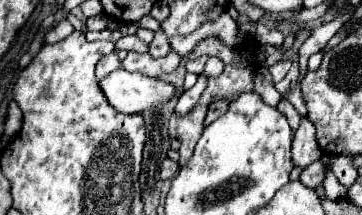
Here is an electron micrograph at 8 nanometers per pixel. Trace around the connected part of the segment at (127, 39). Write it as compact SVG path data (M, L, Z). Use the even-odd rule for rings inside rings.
M123 36L117 40L117 50L135 50L135 52L147 52L147 44L141 42L137 36Z

